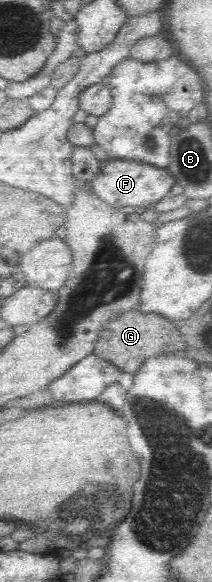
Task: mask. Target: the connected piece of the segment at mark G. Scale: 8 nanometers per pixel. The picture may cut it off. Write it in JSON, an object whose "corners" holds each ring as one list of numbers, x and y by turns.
{"corners":[[139,310,128,311,111,318,101,329,94,347,94,354,110,361,119,370,135,375,148,357,163,353,181,353,185,343,175,323,157,313,141,313]]}

